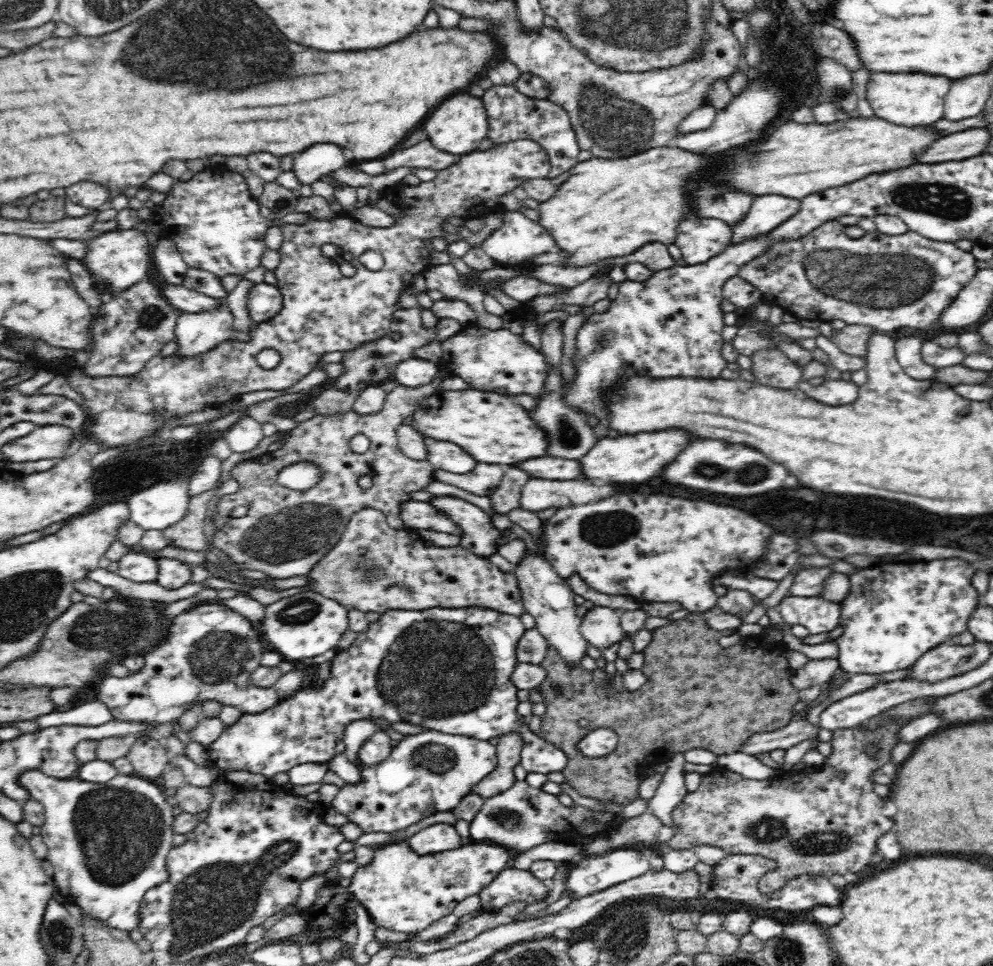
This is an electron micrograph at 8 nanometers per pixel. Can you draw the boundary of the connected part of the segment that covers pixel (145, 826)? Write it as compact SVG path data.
M27 771L19 775L17 787L20 789L24 788L30 794L31 799L40 802L45 809L47 820L46 823L41 826L41 836L44 839L44 843L48 846L48 857L46 860L51 863L51 876L56 888L65 896L68 902L80 907L81 911L84 911L84 915L90 915L94 917L94 919L102 921L104 925L135 935L135 931L140 923L139 909L141 908L145 892L154 886L158 886L160 882L166 882L169 878L166 868L166 857L168 852L173 848L172 840L174 832L172 831L172 823L175 817L174 814L172 814L171 805L168 804L164 796L162 796L162 790L154 784L154 781L134 775L124 776L118 774L108 783L100 785L84 782L84 780L76 778L76 776L68 779L56 779L40 774L38 771Z

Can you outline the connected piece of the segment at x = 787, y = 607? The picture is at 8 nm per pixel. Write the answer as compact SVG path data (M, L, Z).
M789 595L779 604L779 611L787 626L801 624L812 635L830 632L840 622L840 603L828 602L821 597L794 597Z

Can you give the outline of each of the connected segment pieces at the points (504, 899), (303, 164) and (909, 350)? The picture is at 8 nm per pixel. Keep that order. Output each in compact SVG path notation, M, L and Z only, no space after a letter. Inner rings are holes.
M511 867L504 869L478 895L482 909L496 912L520 902L527 904L527 907L544 908L550 893L550 881L536 878L530 870Z
M316 144L294 158L291 170L302 184L312 185L320 180L321 176L329 175L351 163L351 160L344 157L342 148L334 144Z
M916 336L896 340L895 358L908 376L916 380L929 380L935 369L922 361L922 343L923 341Z

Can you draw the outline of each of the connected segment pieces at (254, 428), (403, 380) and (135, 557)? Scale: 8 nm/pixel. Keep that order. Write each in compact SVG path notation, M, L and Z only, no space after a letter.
M242 416L233 426L223 432L233 452L250 452L263 438L261 424L252 417Z
M410 358L398 364L398 368L393 372L392 379L395 379L398 385L408 388L418 388L425 384L430 384L431 380L439 372L439 366L422 358Z
M126 553L118 561L117 574L139 583L155 582L158 575L156 558L144 553Z

